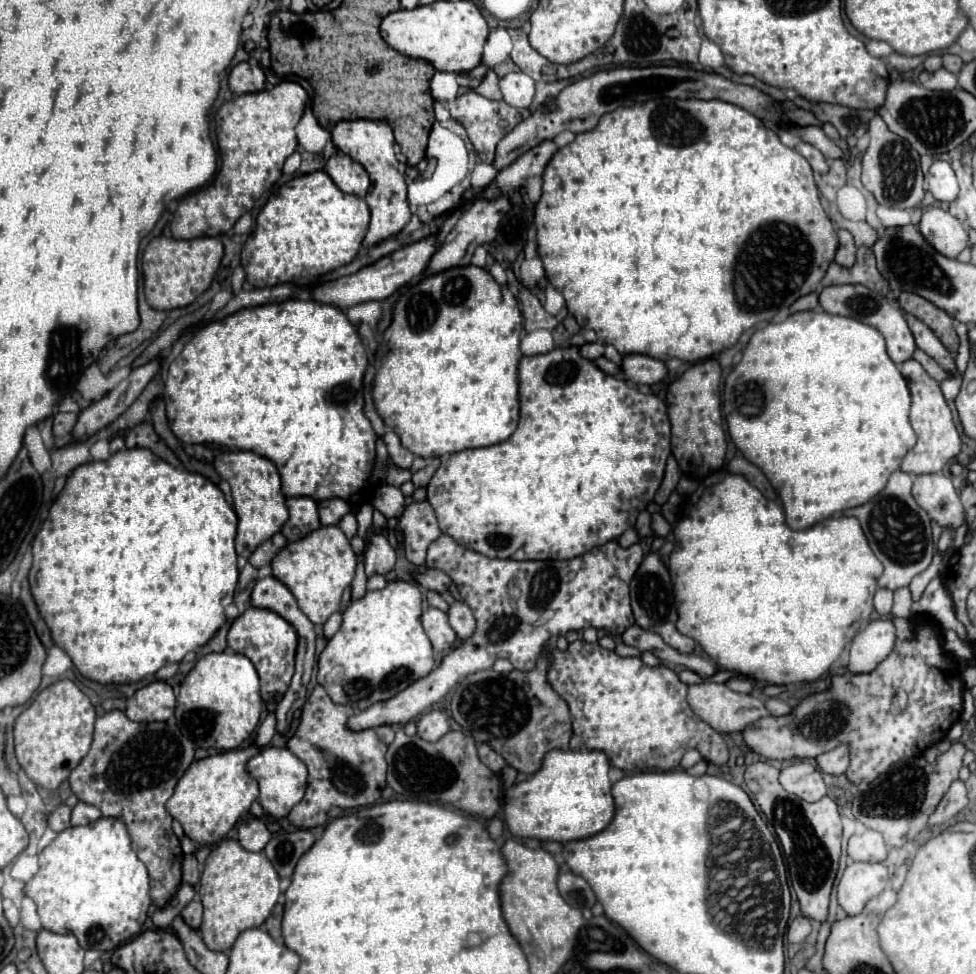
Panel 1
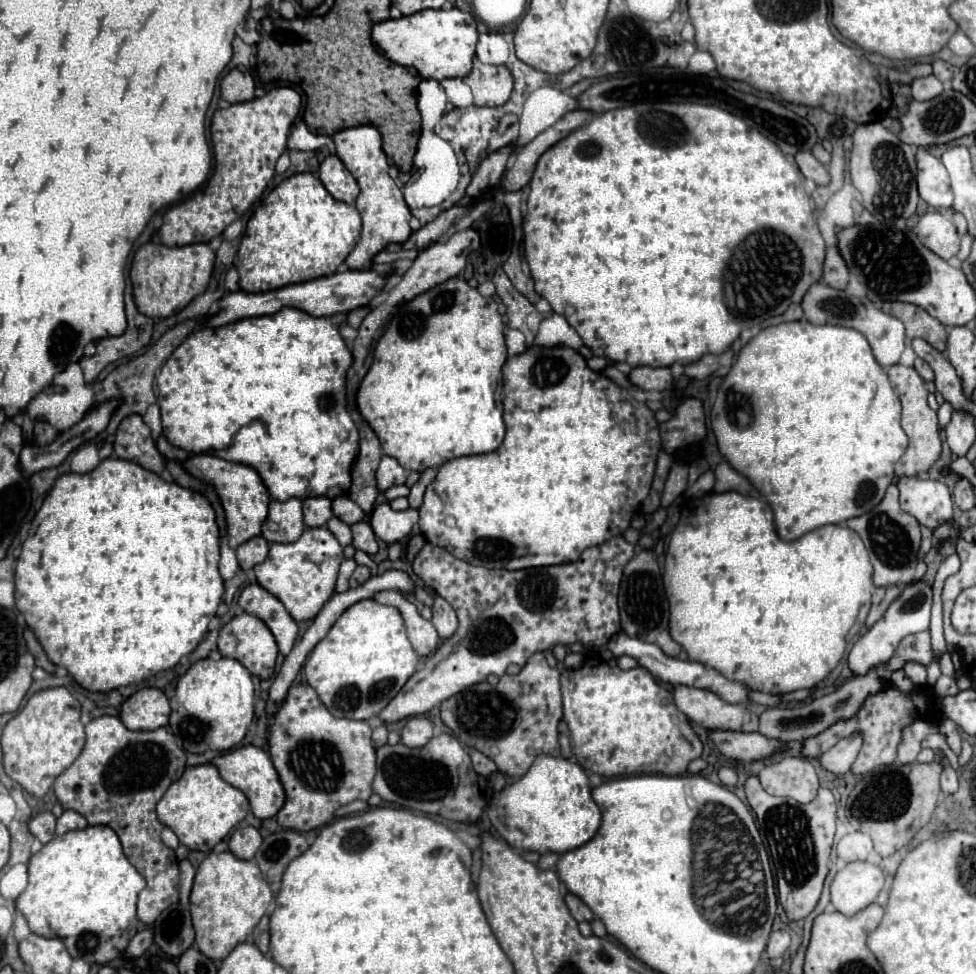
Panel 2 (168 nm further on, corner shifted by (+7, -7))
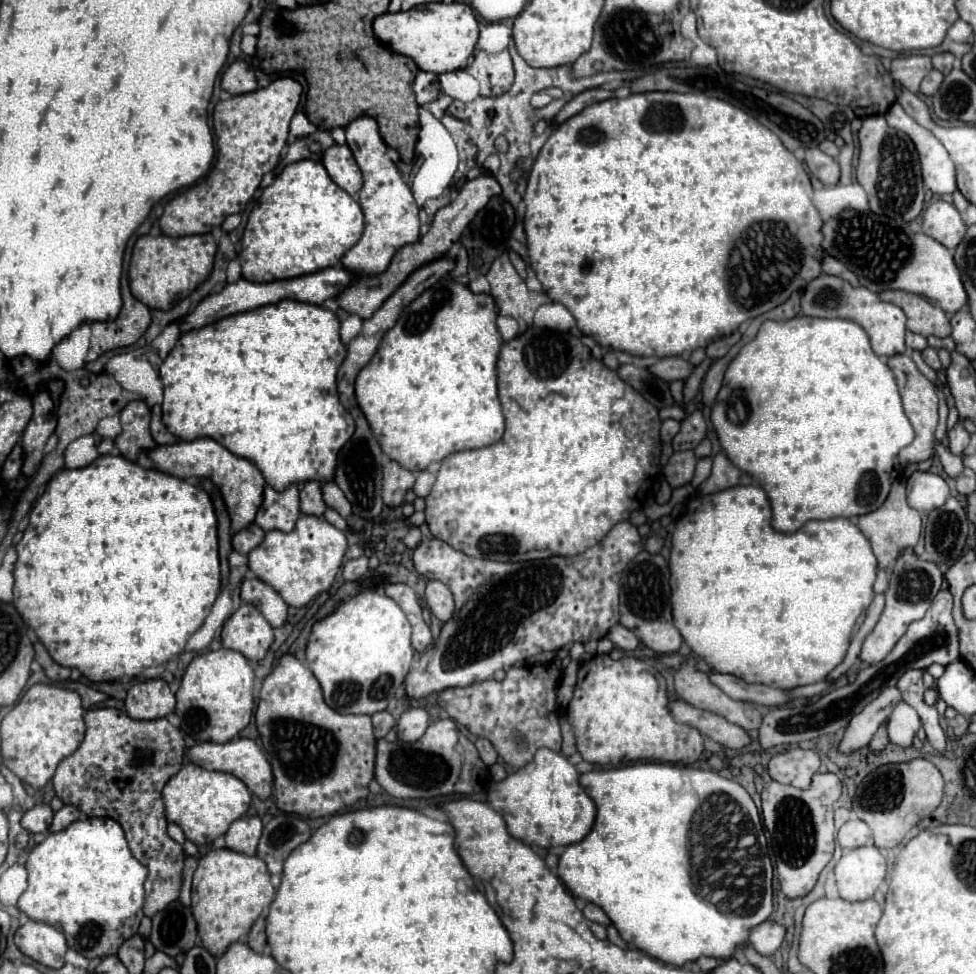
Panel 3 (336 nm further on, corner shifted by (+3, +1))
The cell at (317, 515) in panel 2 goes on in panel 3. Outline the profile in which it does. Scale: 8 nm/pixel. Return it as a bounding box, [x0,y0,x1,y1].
[300,481,328,515]

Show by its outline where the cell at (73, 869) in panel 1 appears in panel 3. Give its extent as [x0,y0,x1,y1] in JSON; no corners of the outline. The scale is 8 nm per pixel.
[18,817,148,957]

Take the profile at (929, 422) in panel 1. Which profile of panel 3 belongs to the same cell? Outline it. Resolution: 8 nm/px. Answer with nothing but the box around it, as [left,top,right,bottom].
[888,355,938,465]

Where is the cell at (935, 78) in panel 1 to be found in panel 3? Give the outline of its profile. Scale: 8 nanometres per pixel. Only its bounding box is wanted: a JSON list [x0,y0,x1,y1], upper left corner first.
[920,69,944,95]

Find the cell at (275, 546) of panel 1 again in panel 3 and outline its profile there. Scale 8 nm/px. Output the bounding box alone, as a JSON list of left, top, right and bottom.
[232,523,264,555]

